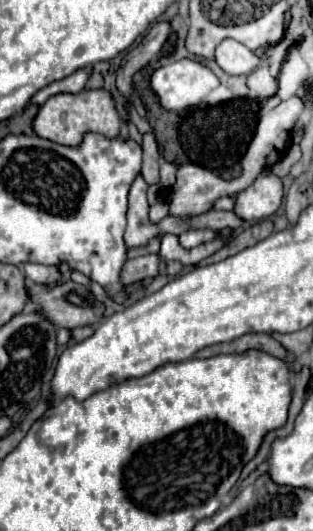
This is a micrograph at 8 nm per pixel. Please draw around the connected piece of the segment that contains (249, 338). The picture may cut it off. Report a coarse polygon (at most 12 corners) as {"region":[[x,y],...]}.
{"region":[[250,333],[232,341],[234,353],[260,349],[286,357],[284,347],[268,333]]}

